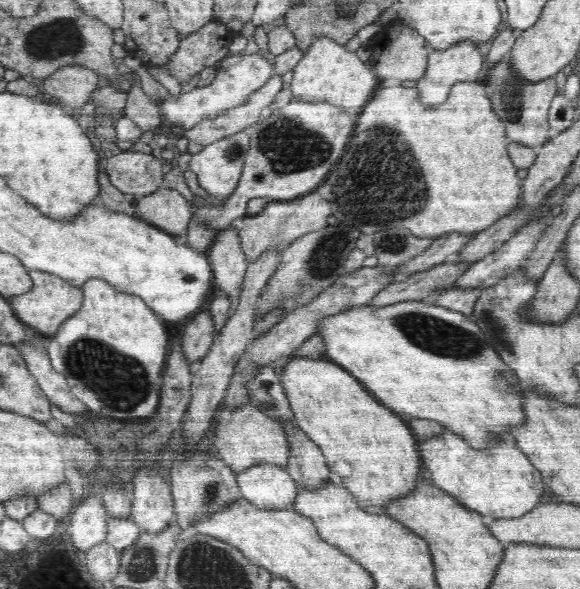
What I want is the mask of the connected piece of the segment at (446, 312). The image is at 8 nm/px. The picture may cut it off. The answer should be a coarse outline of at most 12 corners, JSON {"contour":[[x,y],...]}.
{"contour":[[427,300],[322,317],[384,406],[485,449],[525,421],[478,325]]}

